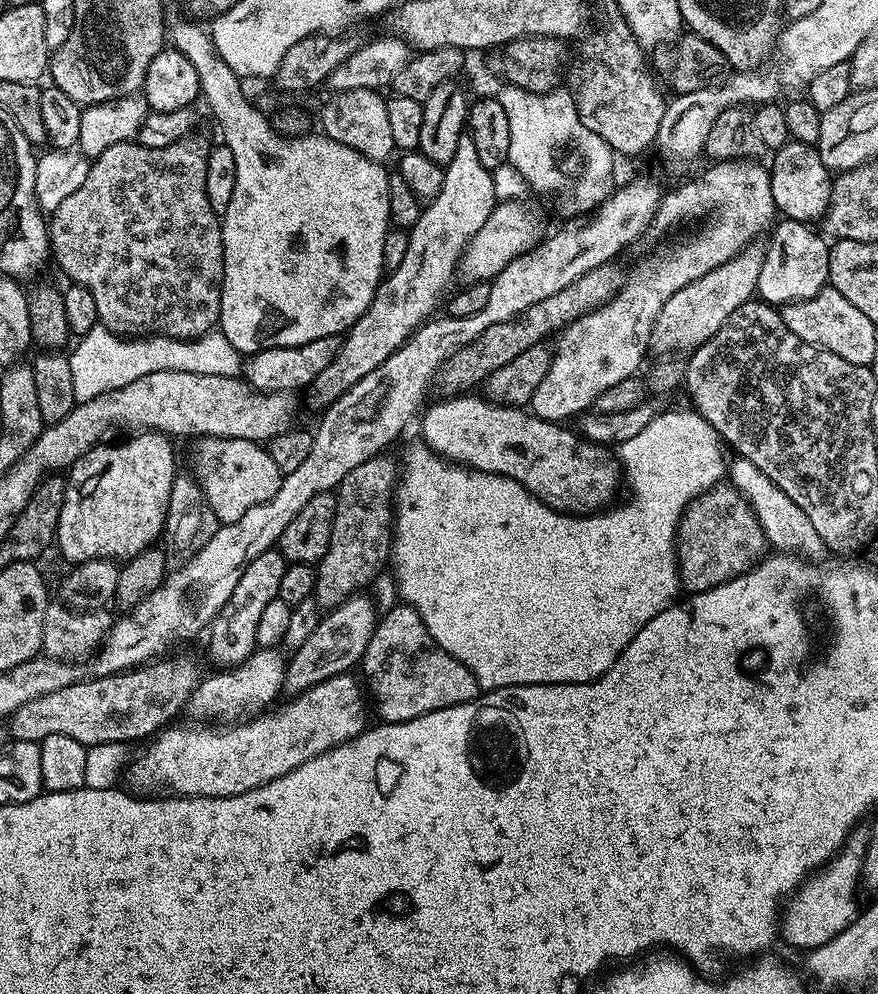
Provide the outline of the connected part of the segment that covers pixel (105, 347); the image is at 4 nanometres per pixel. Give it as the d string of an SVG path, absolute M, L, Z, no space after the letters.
M103 326L90 330L90 334L75 341L76 349L67 353L70 362L70 375L74 385L74 398L77 404L90 402L98 394L130 386L146 374L158 370L182 370L186 374L218 374L219 376L239 377L242 372L242 356L230 346L230 342L219 330L205 332L195 338L178 336L158 336L155 334L137 335L137 340L127 340L127 335Z

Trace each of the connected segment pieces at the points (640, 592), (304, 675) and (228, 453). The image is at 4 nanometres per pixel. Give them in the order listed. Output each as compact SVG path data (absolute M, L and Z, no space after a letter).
M665 410L654 417L650 426L645 426L634 438L618 445L619 467L622 476L632 483L632 500L620 504L617 508L605 507L591 514L569 514L558 512L548 504L543 504L534 494L530 494L518 482L505 476L478 472L475 468L459 466L445 462L431 448L419 446L408 456L408 477L398 484L398 499L394 504L394 539L390 568L396 578L396 591L403 603L418 610L426 630L430 630L430 638L446 650L458 662L462 662L474 674L481 689L491 690L506 686L522 686L523 684L591 684L626 650L628 643L662 610L666 610L677 599L676 591L681 591L680 565L678 563L678 529L684 512L691 507L704 492L709 492L721 483L726 472L726 459L720 450L720 435L702 418L699 412L671 412Z
M357 594L346 598L337 608L321 615L318 626L314 626L314 634L302 642L302 646L291 653L288 669L284 675L283 691L288 694L299 694L314 684L321 684L335 676L343 676L353 671L352 667L359 665L366 654L366 646L370 646L370 638L376 629L378 619L378 604L371 595Z
M204 438L199 444L194 472L220 524L238 522L250 506L258 506L278 494L282 474L263 443L242 438Z

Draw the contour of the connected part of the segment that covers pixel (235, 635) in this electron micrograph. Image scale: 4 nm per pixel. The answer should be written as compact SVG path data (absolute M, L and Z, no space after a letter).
M273 550L258 554L258 558L254 558L254 562L246 566L246 570L242 570L242 578L238 586L234 586L234 594L230 594L226 606L222 606L220 613L213 618L210 631L207 633L208 648L212 651L213 658L220 663L217 665L240 664L251 652L256 651L258 621L262 619L262 610L266 610L270 602L277 600L278 586L288 566L284 555L279 550Z

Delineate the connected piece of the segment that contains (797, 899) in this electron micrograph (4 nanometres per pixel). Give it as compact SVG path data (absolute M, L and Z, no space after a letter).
M841 851L832 857L823 868L800 885L798 891L787 901L782 912L782 919L778 929L782 940L785 940L792 948L804 948L811 950L830 942L846 926L850 926L858 915L854 892L860 879L860 865L862 856L859 851Z

